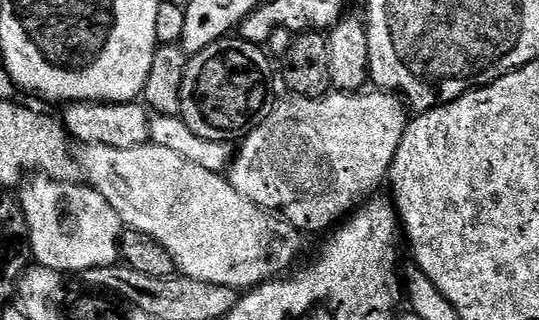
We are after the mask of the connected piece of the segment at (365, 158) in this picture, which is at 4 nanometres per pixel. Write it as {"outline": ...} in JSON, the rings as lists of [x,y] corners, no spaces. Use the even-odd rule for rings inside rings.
{"outline":[[[379,89],[373,90],[373,92],[373,95],[368,95],[369,93],[329,93],[323,95],[321,99],[288,97],[285,103],[277,102],[272,110],[268,112],[268,116],[262,121],[262,125],[258,125],[258,129],[254,129],[250,134],[244,136],[239,144],[230,168],[232,187],[238,189],[238,193],[242,193],[242,197],[246,197],[264,211],[283,219],[284,222],[301,233],[324,230],[324,232],[327,232],[333,225],[339,224],[345,216],[355,212],[375,192],[372,190],[380,182],[383,184],[387,180],[388,170],[392,167],[394,157],[398,153],[398,145],[402,141],[404,130],[408,128],[410,115],[405,104],[395,94],[385,93]]]}

